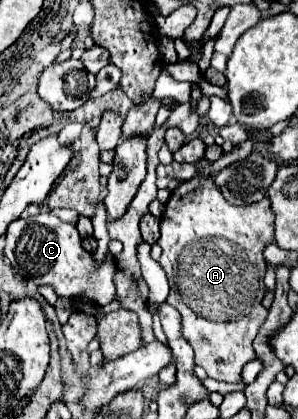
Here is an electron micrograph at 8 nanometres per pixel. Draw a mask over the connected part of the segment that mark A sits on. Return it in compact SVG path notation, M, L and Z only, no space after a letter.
M198 175L186 183L180 183L162 213L160 219L160 239L162 255L158 263L166 271L170 283L168 303L176 307L182 315L182 333L186 341L194 347L196 365L200 365L208 377L226 383L240 383L242 367L254 359L252 341L262 327L268 309L262 307L264 289L264 247L274 239L274 215L270 211L270 201L254 203L254 207L234 207L222 199L222 193L214 187L214 175Z

